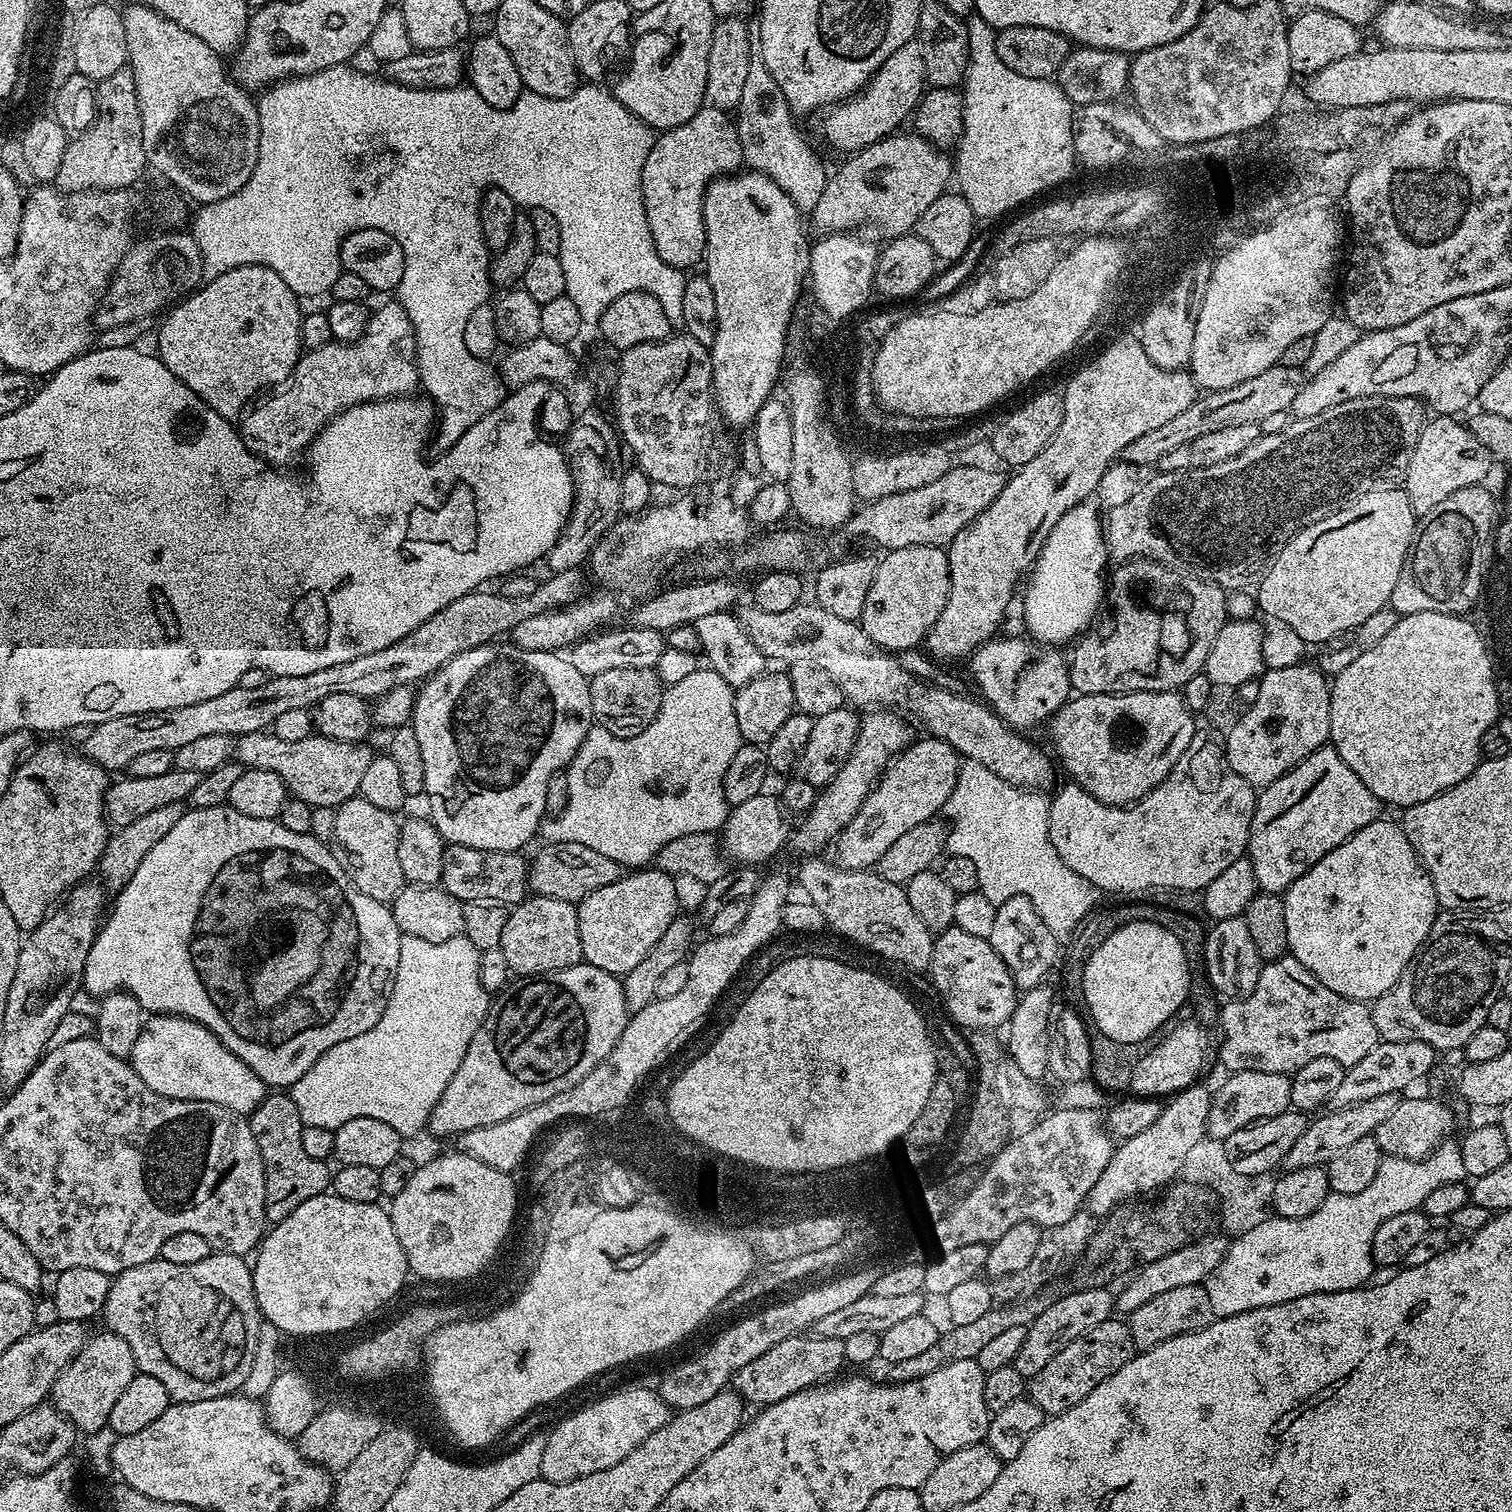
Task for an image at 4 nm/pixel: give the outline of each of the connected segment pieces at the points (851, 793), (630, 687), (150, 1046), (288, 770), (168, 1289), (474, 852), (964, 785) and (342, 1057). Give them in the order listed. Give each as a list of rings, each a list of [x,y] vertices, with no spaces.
[[[872,710],[861,719],[858,738],[854,742],[854,750],[850,750],[850,758],[834,774],[830,783],[824,785],[817,795],[816,801],[807,812],[803,813],[800,825],[795,825],[790,836],[791,847],[796,847],[800,854],[820,854],[823,848],[833,843],[839,837],[840,831],[858,814],[862,802],[872,789],[876,781],[884,774],[890,761],[899,756],[904,749],[913,742],[913,725],[905,717],[892,710]]]
[[[619,668],[594,674],[588,682],[590,706],[595,723],[610,730],[610,734],[630,738],[642,734],[658,714],[666,685],[658,678],[655,668]]]
[[[152,1014],[134,1042],[132,1068],[158,1094],[175,1100],[214,1102],[241,1114],[252,1113],[264,1101],[266,1086],[242,1058],[235,1056],[206,1026],[185,1016]]]
[[[265,730],[235,737],[234,760],[245,768],[271,770],[278,774],[289,793],[312,809],[337,809],[360,791],[362,778],[374,755],[373,749],[368,749],[368,746],[364,742],[335,740],[319,734],[288,742],[284,737],[276,736],[272,730]]]
[[[217,1251],[202,1258],[202,1262],[190,1262],[190,1266],[174,1266],[174,1262],[157,1258],[117,1272],[102,1313],[103,1327],[130,1346],[137,1369],[150,1374],[150,1378],[158,1378],[166,1386],[169,1401],[178,1404],[230,1396],[243,1389],[254,1360],[261,1319],[249,1261],[243,1256]]]
[[[448,844],[442,858],[442,878],[439,887],[449,892],[455,900],[464,904],[470,902],[486,902],[495,900],[497,904],[515,906],[529,895],[528,865],[527,859],[523,860],[520,852],[499,852],[498,850],[478,850],[474,846],[462,846],[461,844]]]
[[[964,760],[956,785],[943,806],[943,811],[948,812],[952,819],[952,828],[950,824],[946,832],[946,848],[951,855],[965,856],[974,862],[980,883],[978,891],[986,894],[990,902],[998,905],[1006,902],[1006,898],[1015,896],[1030,898],[1030,902],[1034,902],[1034,910],[1038,910],[1038,918],[1050,926],[1050,934],[1057,938],[1068,938],[1097,907],[1098,890],[1086,882],[1086,878],[1074,874],[1074,870],[1070,870],[1070,866],[1058,858],[1058,850],[1054,850],[1048,833],[1049,803],[1049,797],[1043,791],[1015,788],[1010,782],[998,778],[998,774],[986,770],[982,762]]]
[[[402,934],[399,942],[398,974],[395,976],[392,993],[382,1018],[378,1022],[374,1022],[374,1026],[370,1026],[370,1030],[366,1030],[366,1034],[358,1034],[358,1038],[349,1038],[347,1042],[338,1042],[338,1046],[330,1046],[330,1050],[326,1050],[326,1054],[322,1054],[322,1058],[318,1058],[318,1062],[314,1062],[314,1066],[310,1066],[310,1070],[306,1074],[302,1074],[302,1078],[298,1078],[298,1082],[292,1084],[290,1095],[294,1106],[298,1106],[300,1121],[305,1126],[322,1126],[334,1130],[338,1126],[342,1126],[342,1122],[350,1122],[350,1118],[378,1118],[378,1122],[386,1122],[386,1126],[394,1126],[394,1130],[398,1130],[398,1134],[402,1138],[416,1136],[420,1131],[423,1133],[428,1127],[428,1119],[438,1098],[442,1098],[446,1086],[450,1086],[450,1078],[454,1078],[458,1066],[462,1066],[462,1057],[466,1054],[478,1026],[488,1016],[490,996],[484,993],[484,988],[480,985],[482,978],[480,960],[482,960],[482,954],[463,934],[442,943],[432,943],[414,935]]]

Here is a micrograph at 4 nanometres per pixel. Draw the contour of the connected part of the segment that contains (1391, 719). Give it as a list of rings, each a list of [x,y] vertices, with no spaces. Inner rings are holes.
[[[1419,612],[1409,616],[1400,616],[1396,621],[1394,630],[1378,642],[1378,646],[1366,650],[1366,654],[1360,655],[1342,674],[1338,674],[1331,681],[1330,691],[1330,734],[1328,735],[1331,747],[1338,750],[1342,762],[1362,778],[1366,790],[1379,798],[1381,805],[1393,804],[1397,810],[1403,810],[1414,806],[1418,802],[1426,802],[1426,798],[1434,798],[1466,779],[1482,759],[1480,743],[1490,730],[1492,723],[1501,715],[1500,696],[1497,692],[1497,678],[1492,669],[1492,658],[1489,655],[1488,647],[1484,644],[1483,638],[1478,630],[1471,624],[1470,620],[1463,616],[1452,616],[1450,613]]]

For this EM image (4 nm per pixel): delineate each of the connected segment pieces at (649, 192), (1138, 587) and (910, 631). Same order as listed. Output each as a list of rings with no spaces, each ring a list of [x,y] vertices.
[[[705,106],[682,126],[657,135],[646,166],[642,166],[642,198],[646,222],[658,250],[658,258],[670,266],[689,270],[704,259],[704,191],[719,176],[731,176],[744,164],[736,121],[723,108]]]
[[[1133,558],[1117,563],[1115,567],[1111,569],[1111,584],[1106,592],[1108,617],[1105,620],[1097,619],[1094,626],[1089,627],[1071,645],[1072,656],[1070,652],[1067,657],[1073,693],[1089,696],[1183,690],[1190,678],[1203,673],[1206,654],[1210,654],[1210,646],[1214,646],[1218,630],[1222,630],[1222,626],[1230,619],[1229,593],[1214,582],[1199,580],[1196,576],[1189,576],[1147,558]]]
[[[910,546],[883,553],[876,565],[874,580],[866,593],[866,606],[858,621],[860,629],[885,652],[901,654],[915,644],[923,645],[946,598],[950,594],[950,566],[943,547]]]

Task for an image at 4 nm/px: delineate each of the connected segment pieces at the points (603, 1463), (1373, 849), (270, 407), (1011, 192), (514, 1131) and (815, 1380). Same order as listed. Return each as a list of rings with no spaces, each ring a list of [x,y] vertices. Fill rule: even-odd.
[[[621,1386],[584,1406],[573,1416],[564,1416],[547,1433],[540,1479],[561,1484],[610,1470],[610,1466],[618,1466],[630,1450],[646,1442],[646,1438],[650,1438],[650,1434],[654,1434],[654,1430],[661,1428],[670,1418],[668,1403],[660,1397],[659,1391],[652,1389],[651,1392],[648,1388]]]
[[[1387,818],[1374,821],[1370,826],[1358,830],[1358,834],[1354,834],[1346,842],[1342,842],[1342,846],[1330,850],[1330,854],[1326,854],[1318,863],[1310,866],[1310,870],[1306,870],[1306,874],[1302,874],[1302,878],[1294,881],[1288,887],[1288,891],[1283,893],[1283,897],[1286,906],[1286,938],[1290,955],[1298,958],[1298,962],[1302,962],[1302,966],[1306,966],[1306,970],[1310,970],[1310,974],[1314,974],[1314,978],[1318,978],[1318,982],[1322,982],[1322,986],[1330,986],[1330,990],[1334,990],[1334,994],[1342,994],[1351,1000],[1365,1002],[1378,999],[1382,994],[1386,994],[1386,990],[1390,990],[1390,986],[1394,986],[1394,982],[1398,982],[1402,970],[1406,970],[1406,966],[1414,959],[1416,953],[1424,947],[1426,938],[1430,934],[1430,926],[1434,926],[1438,915],[1434,886],[1430,882],[1427,870],[1420,863],[1414,846],[1410,846],[1410,838],[1406,838],[1403,827],[1397,821],[1395,824],[1394,821],[1387,820]]]
[[[403,303],[384,304],[369,315],[368,325],[357,340],[307,349],[283,387],[273,391],[269,400],[261,399],[239,421],[238,431],[244,445],[265,465],[288,466],[284,464],[294,463],[299,456],[301,459],[312,439],[338,413],[371,400],[415,393],[419,384],[414,326],[410,326]]]
[[[979,18],[973,21],[967,25],[968,69],[962,81],[964,135],[954,152],[954,180],[960,183],[959,195],[970,202],[973,214],[984,218],[1011,213],[1040,198],[1035,196],[1042,195],[1047,188],[1058,187],[1071,174],[1072,167],[1077,167],[1078,159],[1073,148],[1074,105],[1062,94],[1059,84],[1055,79],[1022,78],[1022,74],[1014,74],[998,58],[992,25]]]
[[[765,875],[750,898],[746,922],[738,926],[728,936],[712,936],[693,947],[686,963],[690,970],[690,978],[686,978],[686,987],[671,998],[651,1000],[642,1010],[631,1013],[628,1025],[622,1030],[622,1038],[606,1054],[606,1058],[578,1086],[570,1086],[570,1090],[562,1090],[562,1094],[554,1094],[546,1102],[538,1106],[530,1106],[502,1122],[494,1122],[490,1126],[478,1126],[469,1132],[462,1132],[458,1137],[459,1151],[468,1152],[478,1162],[486,1162],[486,1166],[494,1166],[494,1170],[515,1173],[515,1168],[528,1156],[528,1147],[532,1139],[549,1126],[559,1125],[569,1118],[581,1118],[596,1115],[600,1109],[627,1105],[632,1091],[659,1066],[664,1056],[674,1044],[683,1045],[687,1031],[698,1031],[702,1028],[708,1011],[716,1004],[716,999],[732,984],[736,975],[745,971],[746,965],[765,946],[777,939],[776,931],[781,931],[784,922],[784,907],[790,902],[788,896],[788,880],[784,876]]]
[[[799,1334],[778,1342],[778,1346],[770,1346],[770,1350],[754,1358],[750,1366],[742,1366],[742,1370],[738,1370],[736,1375],[734,1388],[749,1405],[773,1404],[782,1402],[782,1398],[790,1398],[790,1394],[798,1394],[798,1390],[814,1388],[835,1377],[835,1372],[840,1367],[845,1367],[845,1364],[842,1340],[815,1334]]]

